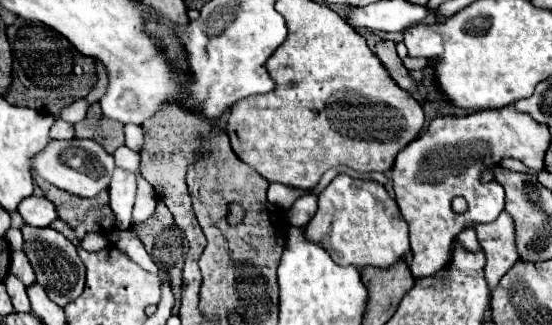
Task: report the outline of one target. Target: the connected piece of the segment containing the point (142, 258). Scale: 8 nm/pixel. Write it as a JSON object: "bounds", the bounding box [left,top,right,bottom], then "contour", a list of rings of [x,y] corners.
{"bounds":[115,229,159,275],"contour":[[[131,229],[121,231],[121,239],[115,243],[115,247],[117,247],[119,251],[123,251],[129,259],[133,259],[137,265],[141,265],[143,269],[147,269],[147,271],[151,271],[151,273],[155,273],[155,275],[159,273],[159,267],[151,261],[151,257],[147,255],[145,247],[141,245],[141,241],[137,241],[137,237],[133,235]]]}

